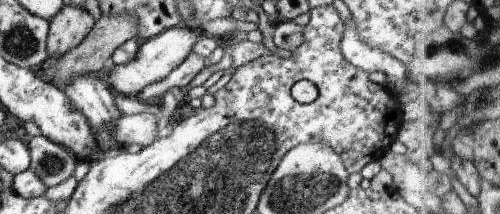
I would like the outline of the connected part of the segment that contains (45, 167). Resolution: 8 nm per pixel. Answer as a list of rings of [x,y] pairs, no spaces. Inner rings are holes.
[[[42,134],[29,143],[32,170],[46,185],[52,187],[74,174],[79,160],[68,148],[46,139]]]

